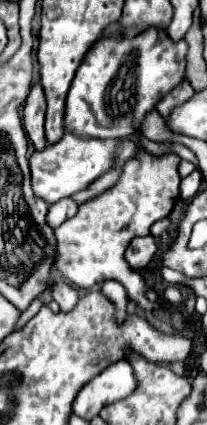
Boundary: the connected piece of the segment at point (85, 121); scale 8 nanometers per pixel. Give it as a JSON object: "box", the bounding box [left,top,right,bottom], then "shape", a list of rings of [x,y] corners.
{"box":[64,29,186,139],"shape":[[[148,29],[134,39],[100,39],[92,45],[76,71],[66,97],[64,129],[76,137],[126,139],[136,137],[142,117],[162,95],[184,81],[186,41],[172,43],[166,31]]]}

